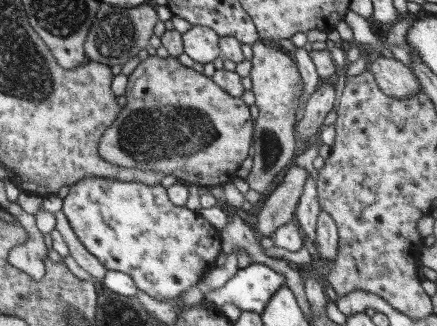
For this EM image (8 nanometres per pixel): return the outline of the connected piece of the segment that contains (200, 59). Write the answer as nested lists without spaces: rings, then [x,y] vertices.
[[[193,25],[183,34],[184,53],[200,64],[212,63],[221,57],[219,36],[206,26]]]

